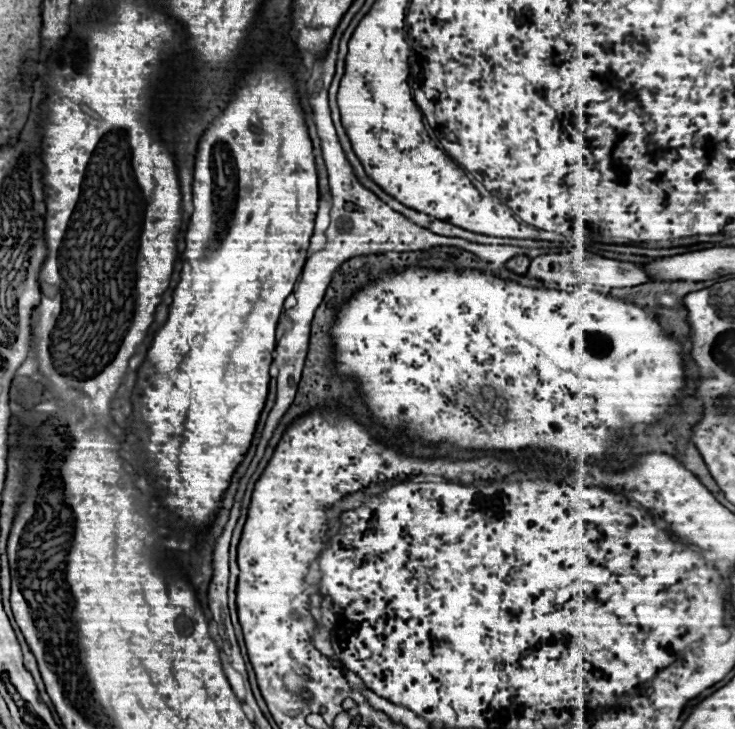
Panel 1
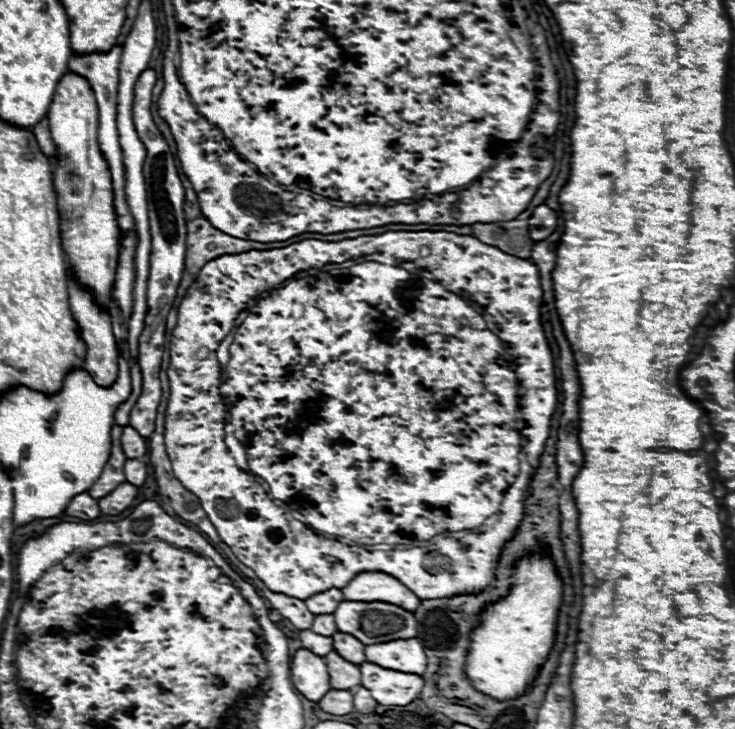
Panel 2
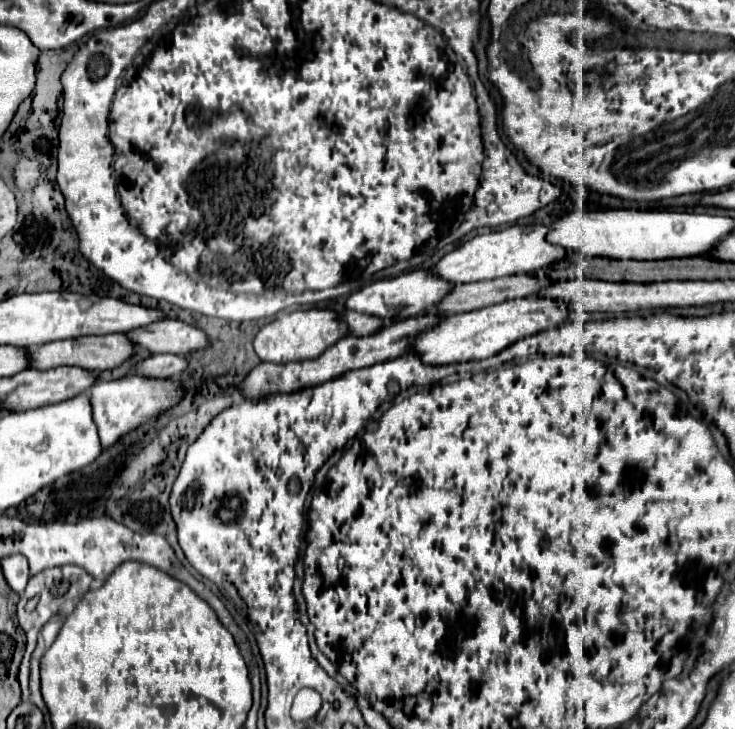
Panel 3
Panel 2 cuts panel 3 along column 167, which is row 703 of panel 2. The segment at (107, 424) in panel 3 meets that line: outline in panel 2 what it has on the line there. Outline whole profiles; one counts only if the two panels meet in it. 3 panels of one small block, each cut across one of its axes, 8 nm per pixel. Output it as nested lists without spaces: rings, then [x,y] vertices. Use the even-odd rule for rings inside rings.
[[[364,662],[360,666],[360,672],[360,684],[370,690],[372,698],[382,706],[408,706],[420,696],[424,686],[422,676],[380,668],[370,662]]]

